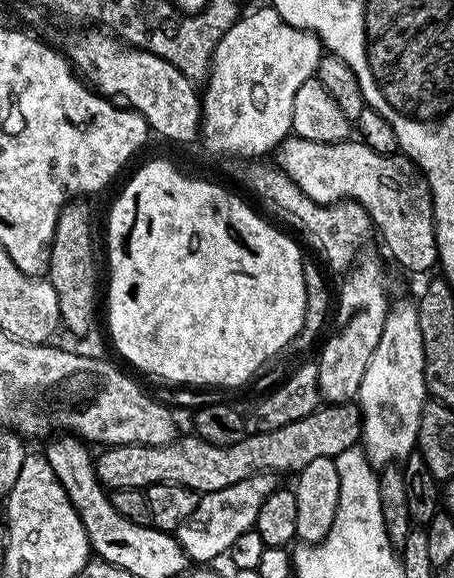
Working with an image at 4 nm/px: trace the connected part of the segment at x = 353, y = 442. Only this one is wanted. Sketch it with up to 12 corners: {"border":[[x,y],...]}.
{"border":[[351,402],[218,446],[108,446],[108,491],[177,484],[229,488],[254,474],[335,458],[360,445]]}

